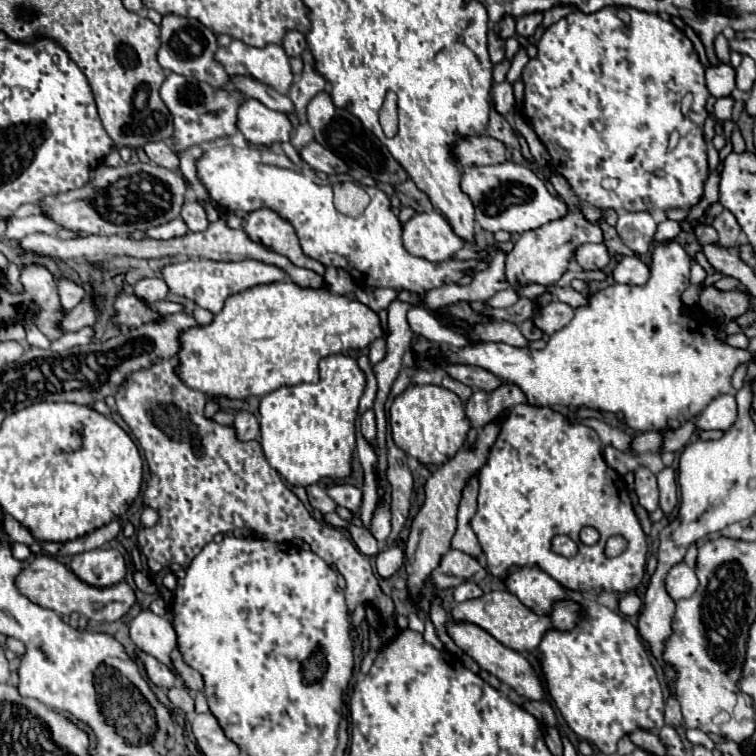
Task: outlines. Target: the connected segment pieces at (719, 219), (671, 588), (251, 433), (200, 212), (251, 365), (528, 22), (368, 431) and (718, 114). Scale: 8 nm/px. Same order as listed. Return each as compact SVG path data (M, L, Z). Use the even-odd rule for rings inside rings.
M723 210L719 216L713 218L713 228L719 232L719 244L733 250L735 242L739 242L741 226L729 210Z
M685 562L675 564L667 576L667 592L673 600L691 598L699 586L695 570L689 568Z
M239 412L233 428L235 428L237 440L241 440L241 442L249 442L259 436L259 422L251 412Z
M185 200L183 210L181 210L181 218L183 218L183 222L187 224L187 228L191 232L201 232L201 230L205 230L209 226L205 208L197 200Z
M275 282L265 286L253 286L225 300L225 306L215 314L213 322L207 326L187 328L179 336L179 352L175 374L185 386L203 392L207 398L227 396L231 400L241 400L249 396L265 396L279 386L295 386L303 382L317 382L317 364L321 358L339 354L345 350L367 348L375 338L385 336L379 316L365 304L333 294L325 288L301 288L293 282Z
M533 12L533 14L525 14L525 16L517 18L517 34L533 36L533 32L541 24L541 20L543 20L543 12Z
M367 410L363 416L361 416L361 426L359 426L363 438L373 446L375 444L375 414L373 410Z
M719 98L715 102L715 118L717 120L729 120L731 118L731 110L733 110L733 100L731 98Z

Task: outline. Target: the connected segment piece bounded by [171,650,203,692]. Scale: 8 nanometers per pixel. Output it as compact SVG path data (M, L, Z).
M173 650L173 652L171 652L171 662L173 662L173 666L175 666L175 672L181 676L183 684L185 684L189 690L195 690L195 692L203 690L203 678L201 678L201 674L199 674L197 670L191 670L191 668L183 662L179 650Z

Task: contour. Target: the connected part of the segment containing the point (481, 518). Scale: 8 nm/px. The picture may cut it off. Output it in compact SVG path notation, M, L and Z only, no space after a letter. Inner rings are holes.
M519 404L511 408L507 420L501 426L499 438L491 448L489 460L479 472L479 510L471 526L487 556L487 570L497 578L505 578L511 566L539 566L561 586L577 590L585 596L599 596L601 592L633 590L645 574L647 536L633 512L623 476L607 466L603 458L603 444L593 428L567 420L563 414L551 408L533 404ZM583 526L597 528L601 534L597 544L585 546L579 540L579 530ZM555 534L569 536L579 546L577 556L565 558L555 554L551 550L551 538ZM615 534L627 540L627 550L617 558L607 558L603 548L607 538Z

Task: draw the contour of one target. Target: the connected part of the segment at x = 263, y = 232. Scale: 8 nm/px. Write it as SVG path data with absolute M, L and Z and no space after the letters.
M259 208L249 212L245 220L245 232L253 242L259 242L269 250L287 256L295 266L315 270L317 274L325 274L327 270L319 260L313 260L303 254L295 228L275 210Z

